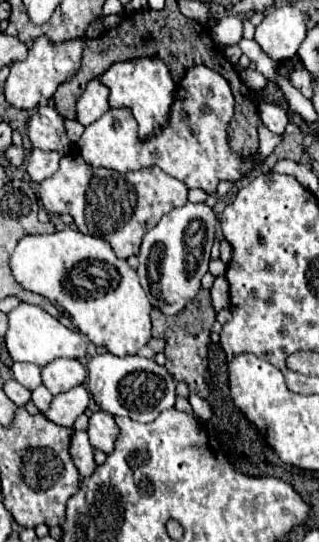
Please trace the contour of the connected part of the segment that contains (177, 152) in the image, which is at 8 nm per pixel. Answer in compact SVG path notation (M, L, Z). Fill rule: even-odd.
M200 64L190 68L180 80L168 124L166 128L158 128L150 140L138 140L138 124L134 124L130 108L110 108L102 118L86 126L76 146L90 166L104 166L116 172L160 166L166 174L184 182L188 188L202 188L204 192L214 194L222 180L238 182L264 164L258 162L258 154L242 160L242 156L234 156L234 152L230 152L228 124L232 116L234 96L228 82L216 70ZM182 92L186 94L184 98L180 98Z

